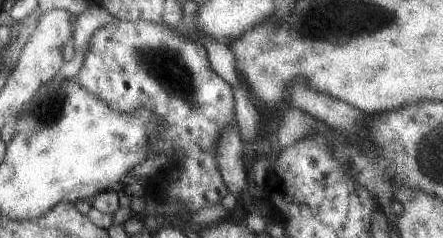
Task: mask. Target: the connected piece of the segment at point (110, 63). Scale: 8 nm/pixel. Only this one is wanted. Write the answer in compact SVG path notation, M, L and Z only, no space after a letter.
M115 19L112 24L100 28L92 38L90 46L85 52L85 59L80 68L76 80L80 86L84 86L92 96L106 102L112 110L120 110L124 114L146 108L160 120L160 134L152 140L147 159L153 159L157 155L169 156L169 161L164 168L171 166L175 173L174 180L164 182L164 186L156 184L152 179L151 184L158 190L162 190L165 197L174 198L176 202L182 202L190 214L198 210L222 202L222 198L229 192L222 174L216 166L216 144L220 138L220 132L236 122L234 116L234 94L228 86L228 82L218 76L210 68L206 49L195 42L186 40L176 32L172 25L164 22L146 22L146 20L123 21Z

